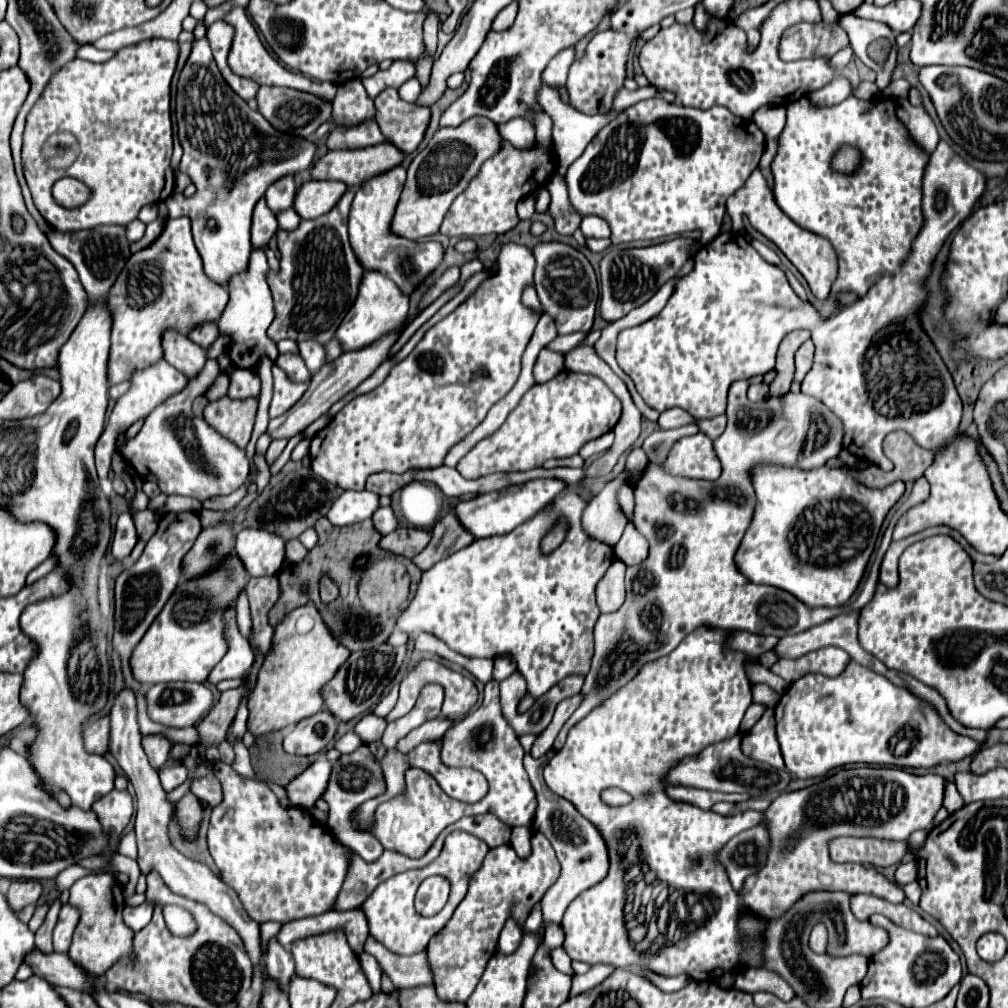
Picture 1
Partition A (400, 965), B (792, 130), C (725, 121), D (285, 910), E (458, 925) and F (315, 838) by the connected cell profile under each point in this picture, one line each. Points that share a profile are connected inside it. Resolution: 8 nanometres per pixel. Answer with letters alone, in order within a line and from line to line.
A
B
C
D F
E

